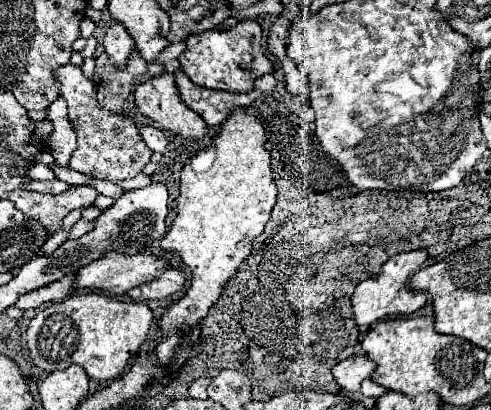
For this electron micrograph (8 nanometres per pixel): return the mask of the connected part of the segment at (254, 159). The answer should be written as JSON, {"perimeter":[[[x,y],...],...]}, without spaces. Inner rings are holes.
{"perimeter":[[[237,109],[221,125],[212,145],[193,156],[181,171],[177,217],[163,237],[161,249],[177,253],[181,263],[191,271],[193,281],[185,295],[165,309],[159,321],[159,335],[167,337],[157,341],[153,355],[165,371],[171,367],[171,357],[183,343],[183,333],[189,333],[191,327],[207,317],[229,277],[237,271],[237,265],[251,253],[253,239],[263,233],[269,221],[277,187],[273,183],[271,155],[265,149],[265,141],[265,125],[249,117],[245,109]]]}

